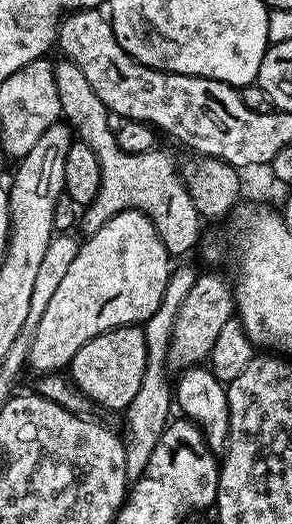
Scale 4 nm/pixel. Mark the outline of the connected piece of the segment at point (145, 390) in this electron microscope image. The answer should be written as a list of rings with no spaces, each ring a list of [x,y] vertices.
[[[178,265],[171,271],[168,284],[165,286],[164,296],[160,306],[148,321],[146,321],[143,332],[145,344],[148,346],[148,359],[145,363],[144,377],[140,384],[140,390],[136,392],[132,402],[124,410],[126,416],[126,432],[123,435],[125,446],[125,474],[127,481],[133,482],[142,476],[147,468],[148,459],[152,456],[156,442],[162,437],[163,430],[169,424],[174,406],[173,391],[170,381],[168,382],[168,369],[166,366],[167,348],[170,345],[171,330],[175,324],[176,314],[179,312],[180,303],[184,302],[185,295],[192,288],[197,271],[188,266]]]

